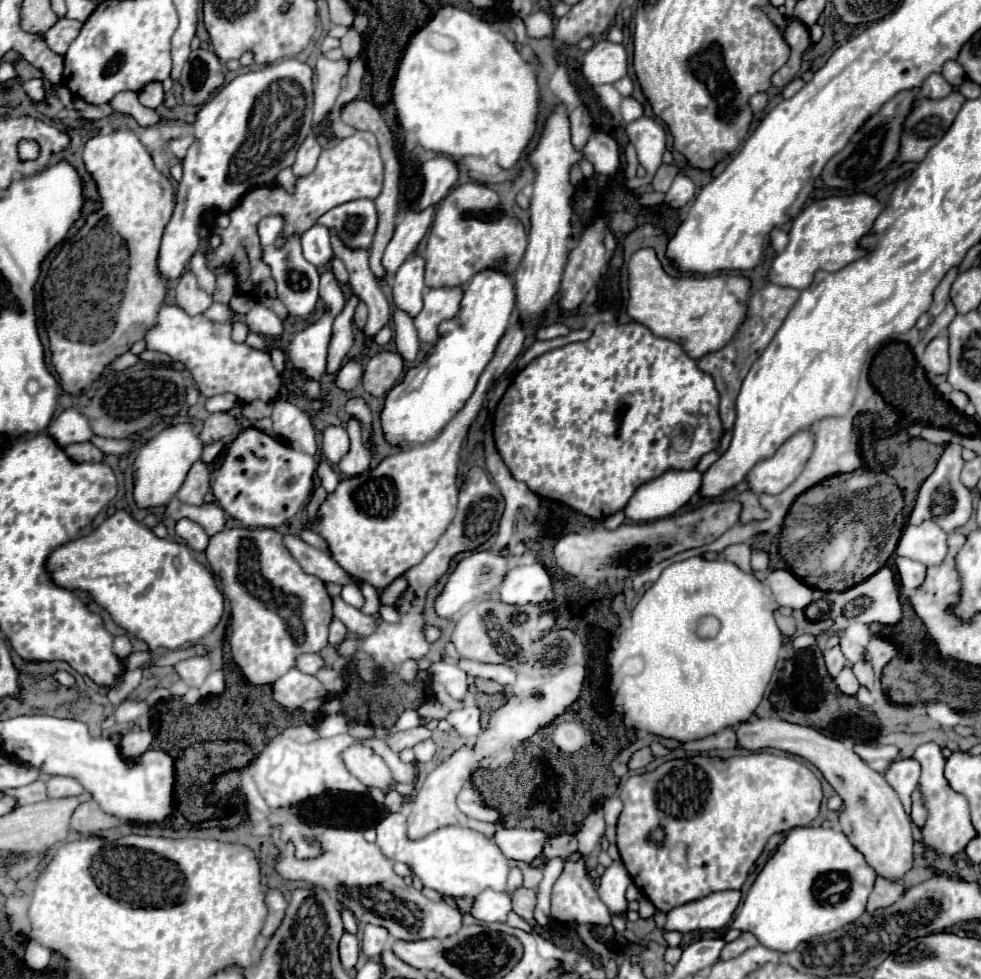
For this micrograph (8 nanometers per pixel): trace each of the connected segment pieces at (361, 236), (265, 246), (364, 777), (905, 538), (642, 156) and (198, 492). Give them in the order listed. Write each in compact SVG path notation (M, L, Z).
M354 199L332 207L318 217L324 227L334 227L348 247L368 249L376 231L376 205L372 199Z
M268 215L258 223L258 235L260 235L260 245L262 245L262 261L270 267L272 279L276 281L276 297L286 305L288 313L296 319L308 319L316 311L316 301L318 301L318 269L308 263L302 257L300 249L300 235L288 235L284 237L284 243L278 247L276 241L284 231L284 217L280 215Z
M352 745L342 753L342 759L344 759L348 771L354 777L358 777L366 787L374 787L374 789L382 791L396 783L390 773L390 767L370 747Z
M934 521L920 525L906 525L896 553L924 565L940 565L948 551L948 533L944 533Z
M640 117L626 125L626 135L636 147L640 165L646 167L648 177L652 177L662 165L662 155L666 151L666 135L662 125L650 117Z
M202 459L192 465L192 469L186 475L186 481L182 483L178 491L178 499L188 505L202 505L204 495L210 491L210 465L206 465Z

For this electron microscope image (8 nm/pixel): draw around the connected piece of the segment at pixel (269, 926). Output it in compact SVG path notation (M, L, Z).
M268 891L266 893L266 905L268 905L268 917L266 917L266 923L264 923L264 929L262 929L262 935L266 939L272 937L272 933L280 927L280 921L284 921L284 913L286 913L286 899L282 897L280 891Z

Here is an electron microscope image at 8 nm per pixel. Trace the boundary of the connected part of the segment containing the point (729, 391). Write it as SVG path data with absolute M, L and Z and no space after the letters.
M772 283L764 285L760 291L756 291L752 295L748 319L740 327L738 335L724 349L720 349L716 353L708 353L698 361L698 367L702 371L706 371L716 383L716 391L720 395L720 419L726 429L732 429L732 425L734 425L734 401L740 391L742 379L746 377L750 365L756 361L756 357L760 357L760 353L768 347L772 337L776 335L776 331L784 323L784 317L790 313L792 305L796 303L796 297L800 297L798 289L784 289L784 287L772 285Z

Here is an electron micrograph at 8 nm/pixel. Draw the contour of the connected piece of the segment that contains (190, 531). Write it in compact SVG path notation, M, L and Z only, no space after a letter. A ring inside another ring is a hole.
M180 519L176 521L176 535L192 549L192 551L204 551L208 545L208 535L206 531L194 523L192 519Z

